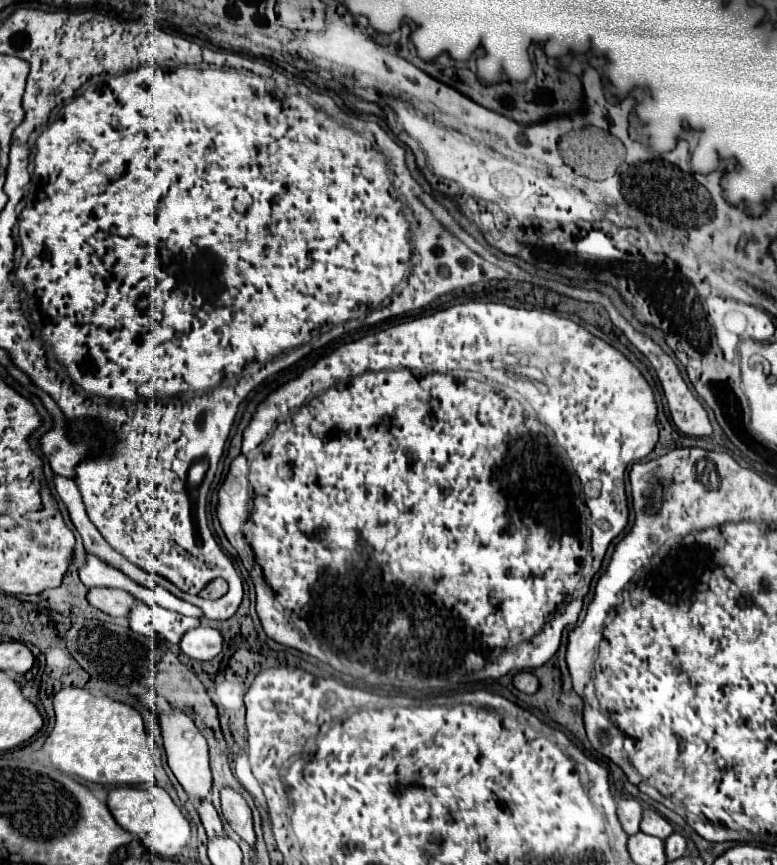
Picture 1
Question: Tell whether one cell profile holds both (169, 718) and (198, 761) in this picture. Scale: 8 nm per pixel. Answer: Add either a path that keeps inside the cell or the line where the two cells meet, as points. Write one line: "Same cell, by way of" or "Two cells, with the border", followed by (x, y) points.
Same cell, by way of (193, 759)

